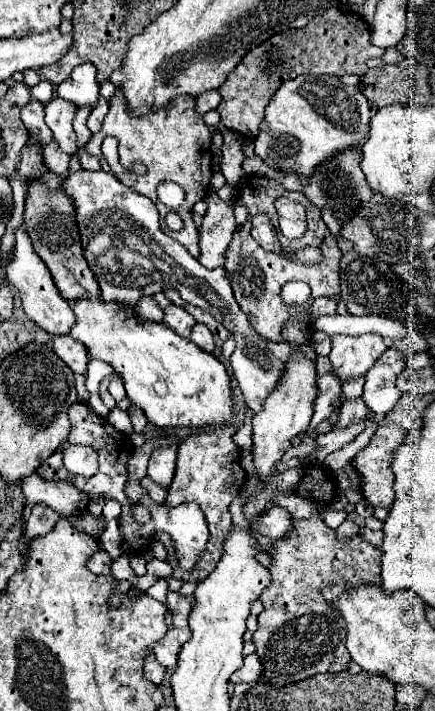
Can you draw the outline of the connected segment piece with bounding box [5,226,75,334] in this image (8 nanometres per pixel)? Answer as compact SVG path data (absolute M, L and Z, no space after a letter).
M25 226L15 228L15 240L17 240L15 250L11 252L9 264L5 266L5 278L19 290L27 318L33 320L35 324L39 324L49 334L69 334L69 328L75 324L75 314L73 314L69 302L65 302L61 298L59 290L55 288L51 272L47 270L45 262L35 254L33 242L31 242Z

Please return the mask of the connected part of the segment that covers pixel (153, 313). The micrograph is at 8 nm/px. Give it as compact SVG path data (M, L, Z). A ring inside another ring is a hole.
M149 296L141 298L135 306L135 314L139 318L143 318L145 322L163 322L163 310L159 308L159 304L155 300L151 300Z

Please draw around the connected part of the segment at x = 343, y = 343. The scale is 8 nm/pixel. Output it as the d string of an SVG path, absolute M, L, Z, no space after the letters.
M363 334L363 336L333 336L333 348L329 352L329 360L335 376L341 382L365 376L375 360L387 350L383 338L379 334Z

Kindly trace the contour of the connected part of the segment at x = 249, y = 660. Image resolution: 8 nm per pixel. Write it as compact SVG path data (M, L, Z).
M251 654L251 656L245 656L245 664L235 674L231 674L231 684L239 684L239 682L251 684L253 680L259 680L259 676L261 676L259 656Z

